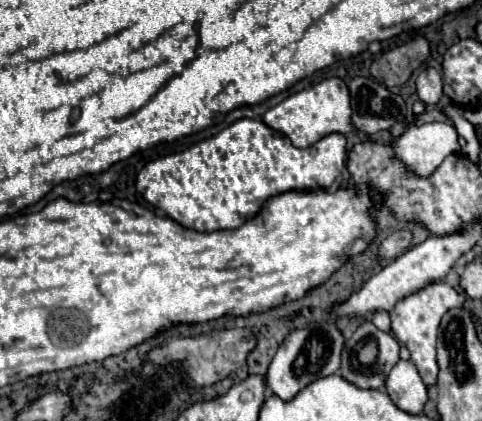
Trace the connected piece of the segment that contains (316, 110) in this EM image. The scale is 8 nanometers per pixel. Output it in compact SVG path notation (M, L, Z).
M330 77L324 79L322 83L314 85L310 91L300 91L290 95L288 99L284 99L282 103L278 103L276 107L268 109L262 117L262 121L272 127L278 133L284 133L294 147L304 149L314 145L318 139L322 139L328 133L348 133L354 131L352 123L350 123L350 95L348 95L348 87L344 81L340 81L338 77Z

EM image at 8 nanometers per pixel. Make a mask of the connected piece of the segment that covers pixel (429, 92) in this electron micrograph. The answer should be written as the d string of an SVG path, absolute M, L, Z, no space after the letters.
M432 67L424 69L416 79L416 91L418 91L418 97L426 105L436 105L442 97L442 77L440 77L440 73Z

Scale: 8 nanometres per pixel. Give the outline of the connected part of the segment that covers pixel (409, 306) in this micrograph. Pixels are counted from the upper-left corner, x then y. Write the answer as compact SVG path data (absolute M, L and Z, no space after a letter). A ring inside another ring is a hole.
M434 283L434 285L428 285L422 291L410 295L410 297L402 299L390 311L392 333L410 351L410 361L418 367L420 377L424 379L426 385L436 385L436 379L438 379L438 373L440 373L440 367L438 367L438 361L436 361L436 331L438 331L440 319L444 317L444 313L448 309L456 309L456 307L466 307L464 295L454 291L448 283Z

